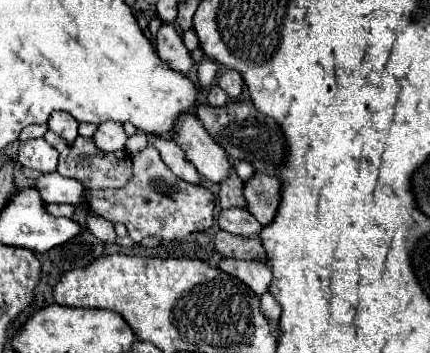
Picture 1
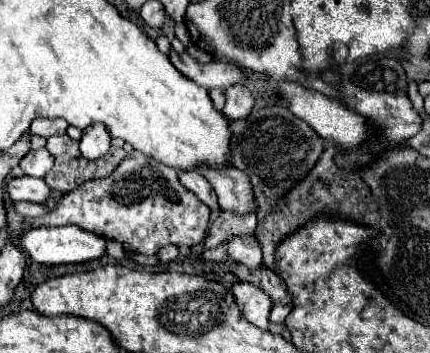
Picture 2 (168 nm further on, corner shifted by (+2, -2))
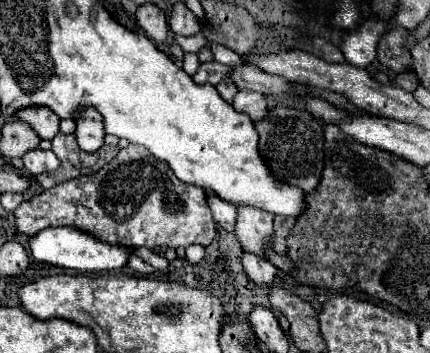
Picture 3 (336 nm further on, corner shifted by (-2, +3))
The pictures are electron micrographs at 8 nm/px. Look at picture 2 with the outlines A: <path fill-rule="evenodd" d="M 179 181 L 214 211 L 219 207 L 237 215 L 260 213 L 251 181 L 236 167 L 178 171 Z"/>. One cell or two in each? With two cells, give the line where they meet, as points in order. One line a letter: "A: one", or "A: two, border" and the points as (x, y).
A: two, border (199, 170), (213, 189), (219, 206)

